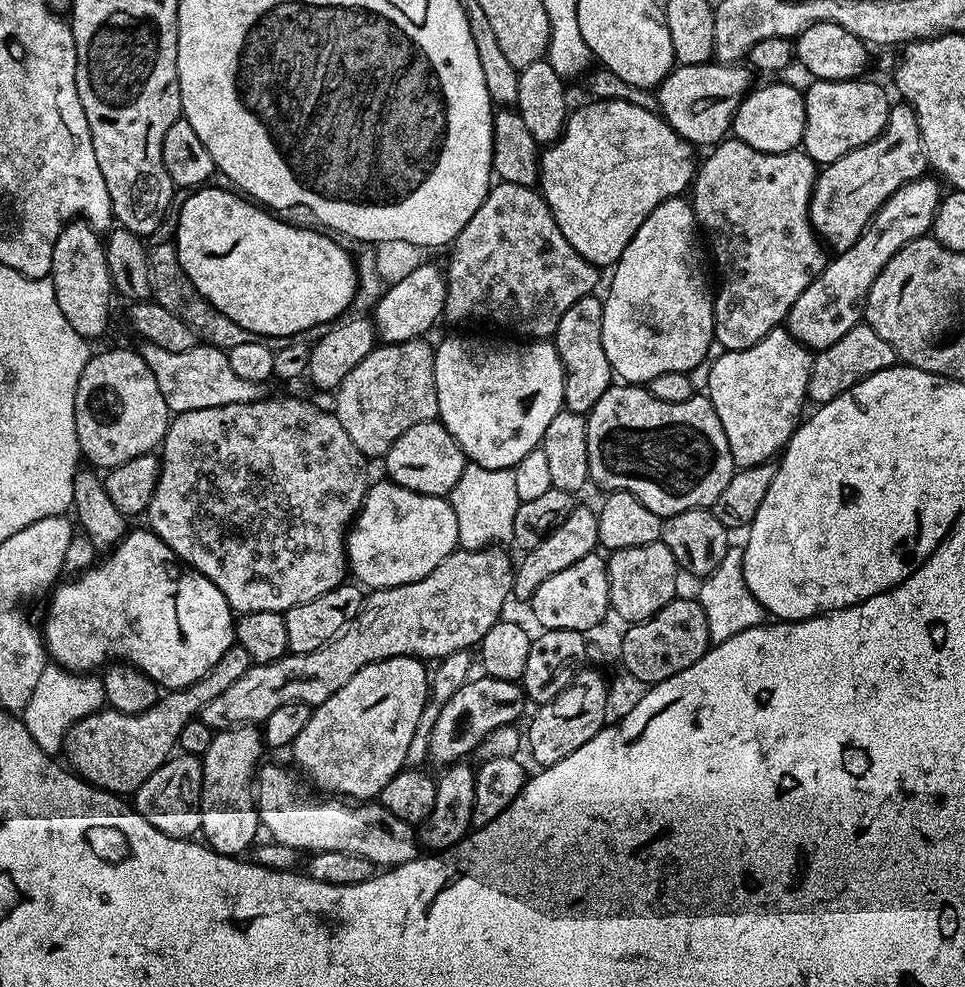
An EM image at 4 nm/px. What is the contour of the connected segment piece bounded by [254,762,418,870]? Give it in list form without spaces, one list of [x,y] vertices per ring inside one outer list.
[[[261,763],[254,780],[256,808],[260,811],[263,831],[269,832],[278,843],[288,848],[301,848],[307,854],[330,850],[358,854],[384,870],[417,859],[418,832],[413,825],[402,822],[402,818],[394,818],[394,814],[378,802],[345,802],[340,798],[311,800],[300,789],[297,773],[288,768]]]

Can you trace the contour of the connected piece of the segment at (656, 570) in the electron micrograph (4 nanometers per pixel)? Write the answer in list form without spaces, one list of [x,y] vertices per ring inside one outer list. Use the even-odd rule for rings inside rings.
[[[659,539],[652,544],[646,546],[630,546],[629,548],[615,549],[607,557],[608,561],[608,602],[613,613],[624,619],[628,624],[637,624],[643,620],[650,619],[654,614],[658,614],[658,610],[662,610],[662,606],[666,606],[672,600],[677,599],[676,592],[676,575],[678,569],[676,567],[676,559],[674,554],[670,554],[670,550]]]

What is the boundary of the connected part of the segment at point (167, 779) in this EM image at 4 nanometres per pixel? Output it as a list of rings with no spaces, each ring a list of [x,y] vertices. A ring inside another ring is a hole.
[[[173,755],[134,794],[137,814],[146,818],[150,826],[162,830],[170,838],[187,840],[200,830],[200,795],[202,794],[202,760],[199,756]]]

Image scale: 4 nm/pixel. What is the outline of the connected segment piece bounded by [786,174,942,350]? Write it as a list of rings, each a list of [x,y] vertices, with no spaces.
[[[925,174],[920,179],[898,189],[879,208],[874,219],[868,223],[866,230],[858,238],[858,242],[854,242],[854,246],[850,246],[850,250],[835,253],[829,259],[828,265],[818,274],[818,278],[814,278],[814,282],[810,282],[810,286],[806,286],[806,290],[802,290],[802,294],[798,294],[798,302],[794,302],[794,306],[790,306],[786,321],[788,333],[795,340],[802,342],[810,350],[819,350],[826,346],[834,346],[834,342],[838,342],[838,338],[842,338],[842,334],[846,334],[846,330],[861,323],[864,315],[864,303],[870,294],[870,286],[874,286],[874,278],[878,278],[878,274],[882,274],[882,266],[886,266],[886,262],[890,262],[890,258],[894,258],[894,254],[898,254],[898,250],[902,250],[902,246],[906,246],[911,240],[929,235],[942,199],[941,181],[939,179],[931,180],[931,178],[936,179]]]

